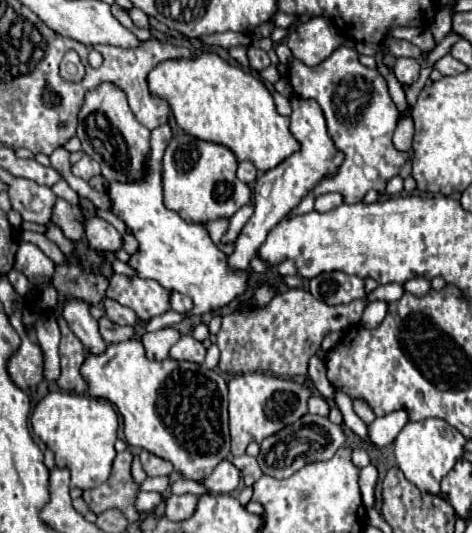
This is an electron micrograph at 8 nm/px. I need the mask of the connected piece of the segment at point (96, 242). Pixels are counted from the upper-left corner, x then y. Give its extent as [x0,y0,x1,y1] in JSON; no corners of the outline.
[84,217,124,253]

